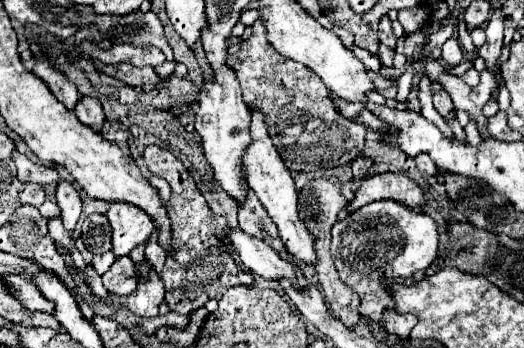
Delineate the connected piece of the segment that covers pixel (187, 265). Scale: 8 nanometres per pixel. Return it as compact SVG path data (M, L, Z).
M157 144L145 148L143 160L149 172L165 178L171 186L171 198L165 208L171 220L173 250L171 254L167 254L167 262L161 274L165 282L165 300L169 308L179 314L191 314L195 308L205 306L207 300L223 296L229 286L251 286L255 278L239 268L229 246L223 244L223 240L215 234L215 216L183 162L173 152Z

